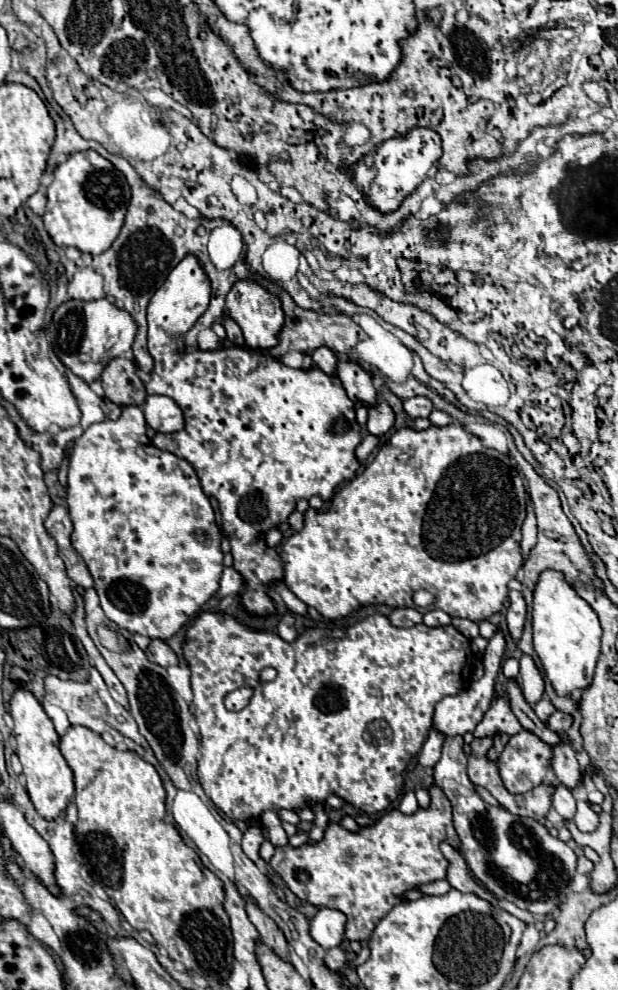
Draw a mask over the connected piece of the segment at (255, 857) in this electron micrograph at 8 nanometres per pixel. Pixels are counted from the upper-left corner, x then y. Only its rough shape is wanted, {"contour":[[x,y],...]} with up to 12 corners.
{"contour":[[249,825],[243,833],[243,851],[259,863],[263,843],[261,825]]}

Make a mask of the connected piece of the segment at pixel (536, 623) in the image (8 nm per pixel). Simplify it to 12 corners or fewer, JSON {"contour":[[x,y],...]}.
{"contour":[[561,571],[535,585],[533,645],[555,691],[593,679],[601,625]]}

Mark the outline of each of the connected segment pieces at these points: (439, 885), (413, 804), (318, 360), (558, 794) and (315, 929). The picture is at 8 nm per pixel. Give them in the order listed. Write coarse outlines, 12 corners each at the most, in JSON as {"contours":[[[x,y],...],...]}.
{"contours":[[[447,881],[421,885],[419,891],[427,895],[445,895],[451,891]],[[415,793],[402,796],[398,809],[413,814],[419,808]],[[329,347],[313,351],[313,363],[335,373],[335,355]],[[557,785],[553,809],[563,821],[575,817],[575,799],[569,789]],[[319,909],[311,937],[331,949],[343,941],[345,915]]]}

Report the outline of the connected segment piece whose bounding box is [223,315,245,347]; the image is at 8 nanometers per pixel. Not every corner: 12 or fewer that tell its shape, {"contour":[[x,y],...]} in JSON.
{"contour":[[229,315],[223,317],[229,343],[245,345],[243,333]]}

